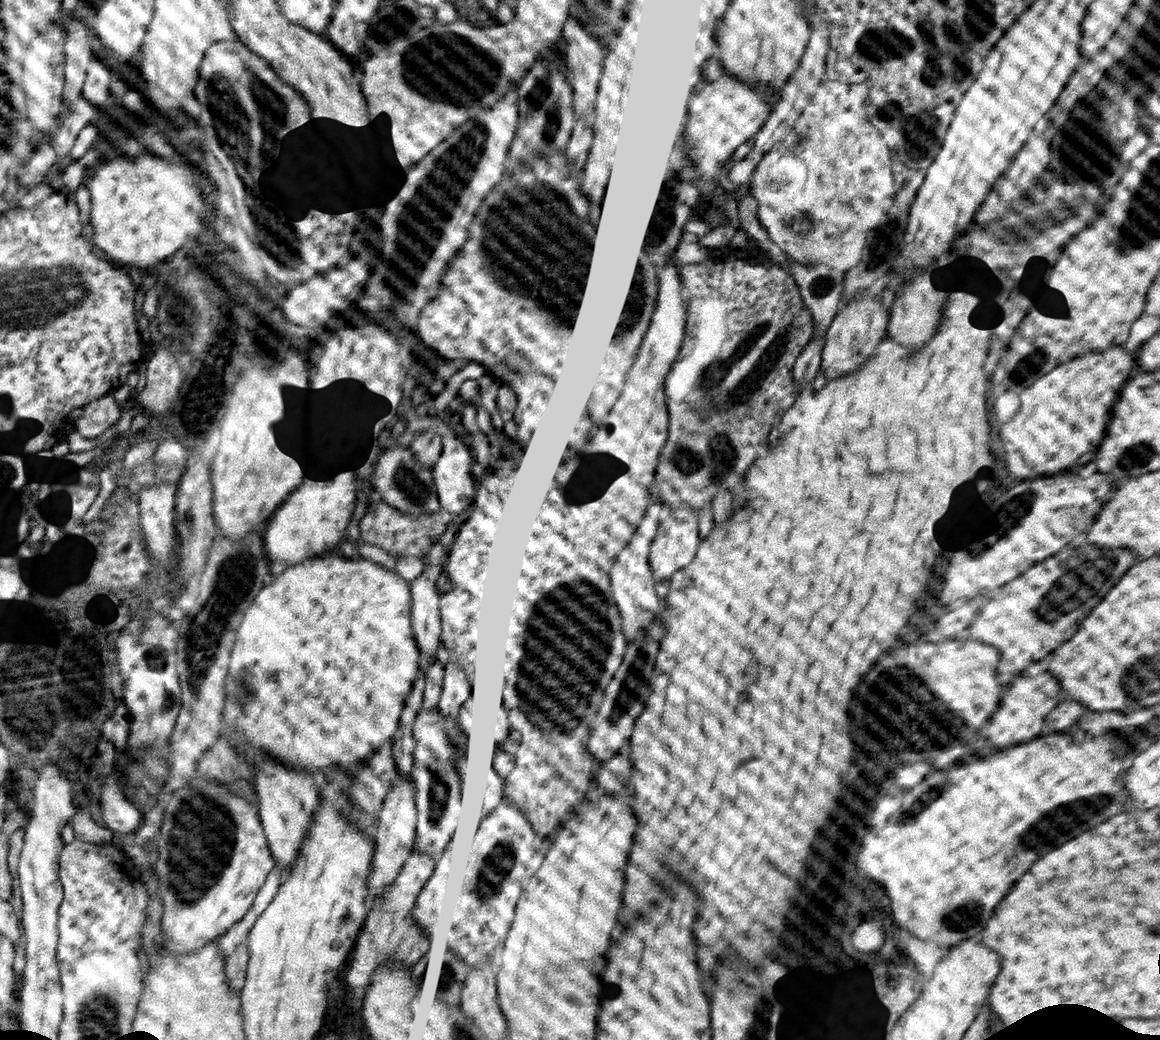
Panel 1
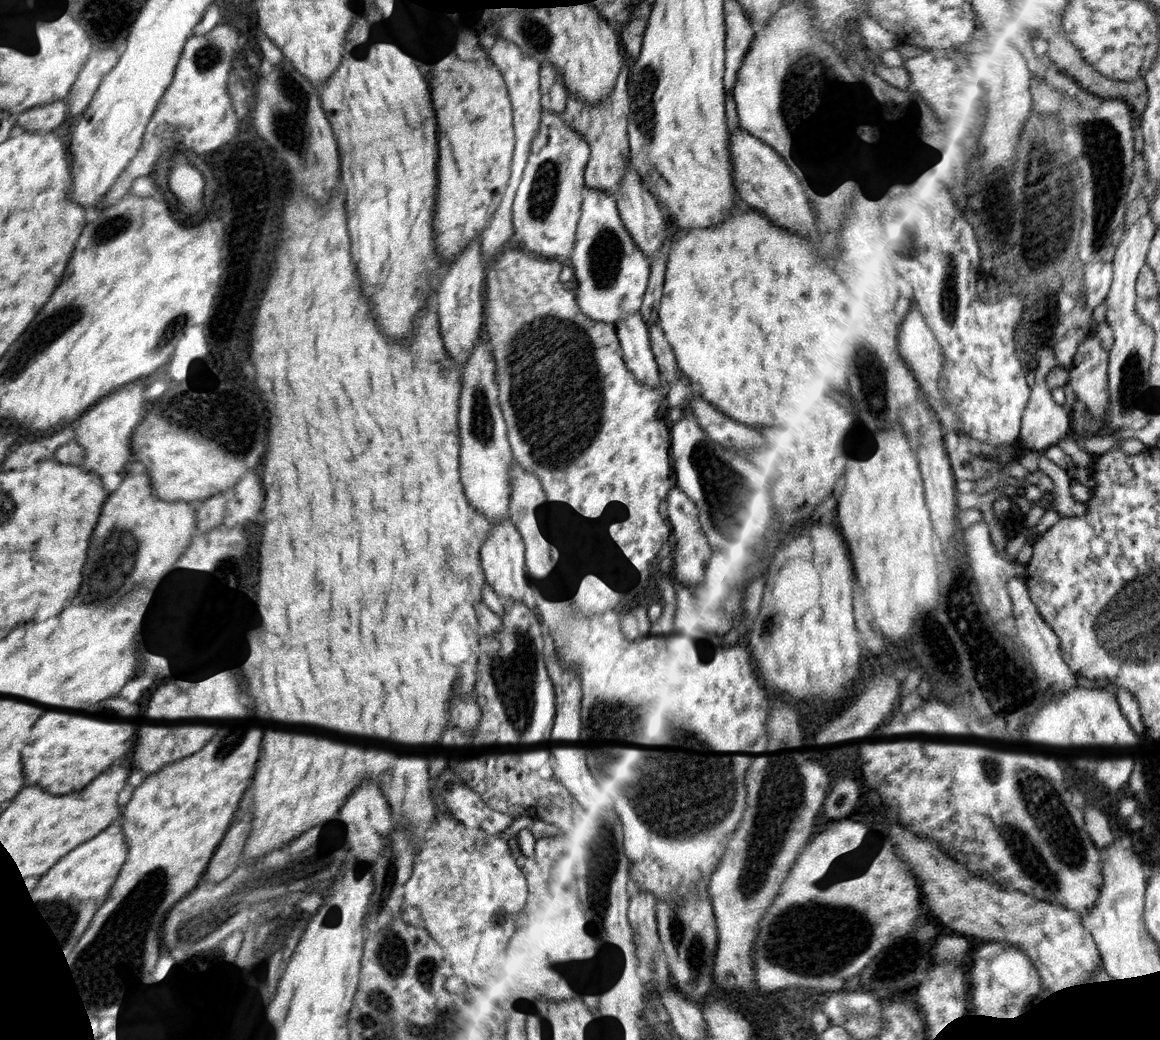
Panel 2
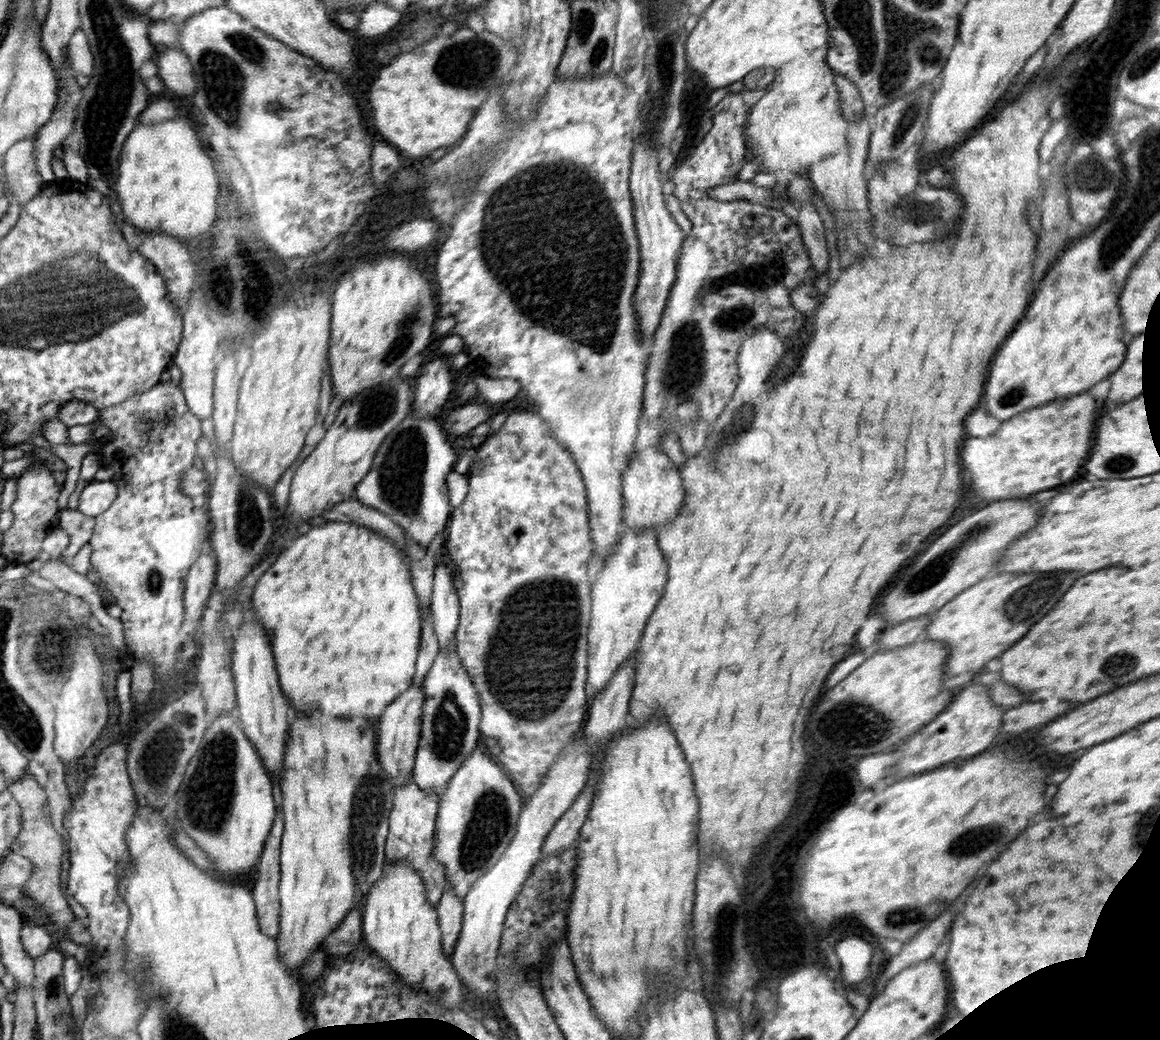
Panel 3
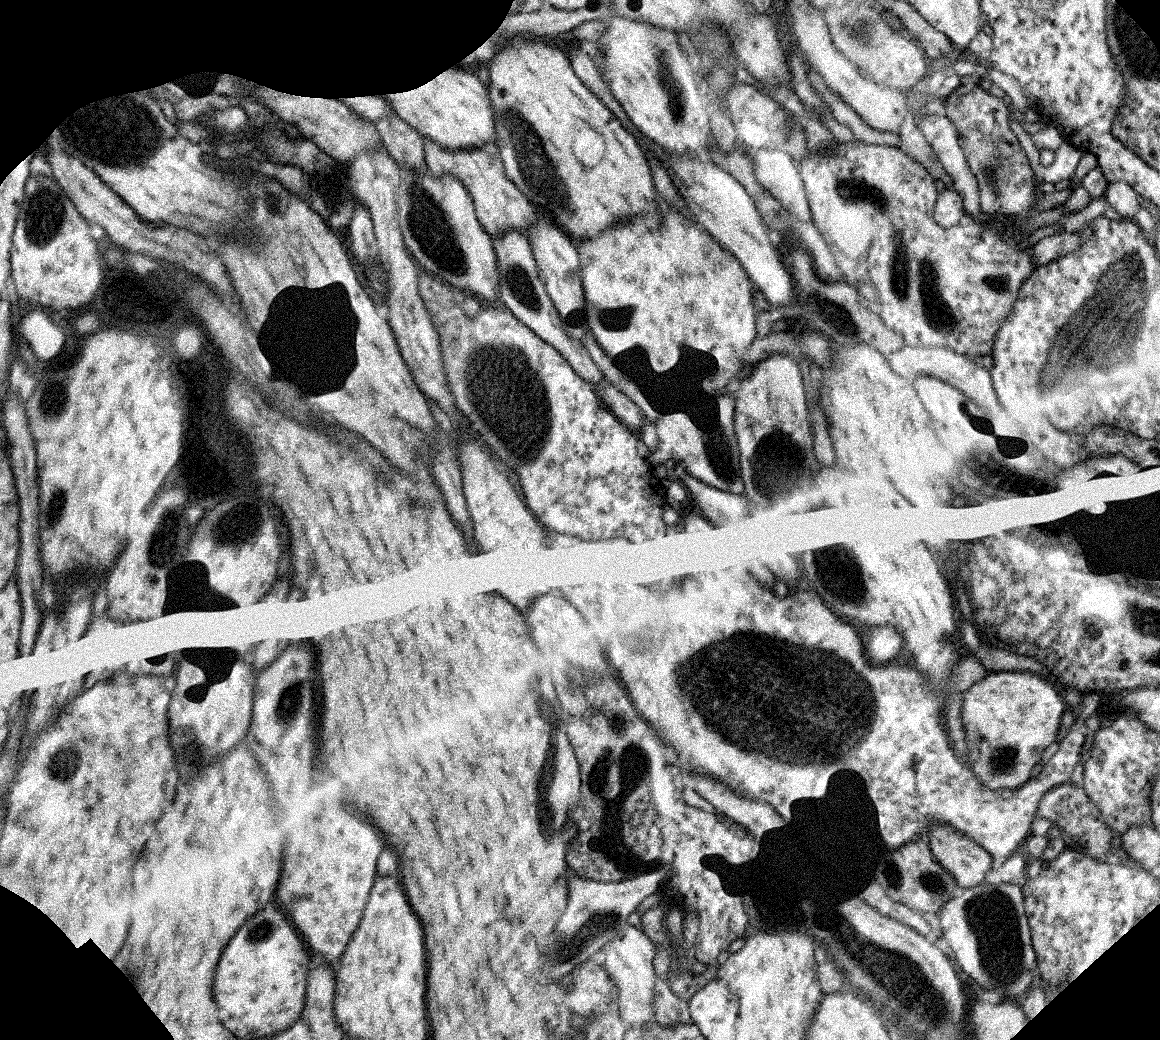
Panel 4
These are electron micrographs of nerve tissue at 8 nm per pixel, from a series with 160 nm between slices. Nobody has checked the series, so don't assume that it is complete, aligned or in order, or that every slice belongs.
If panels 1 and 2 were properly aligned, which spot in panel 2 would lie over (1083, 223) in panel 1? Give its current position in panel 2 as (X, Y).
(190, 905)

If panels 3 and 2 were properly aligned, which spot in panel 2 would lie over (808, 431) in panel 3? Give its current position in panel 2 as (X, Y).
(415, 681)

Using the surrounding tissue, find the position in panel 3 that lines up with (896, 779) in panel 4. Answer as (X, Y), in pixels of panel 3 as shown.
(539, 116)

